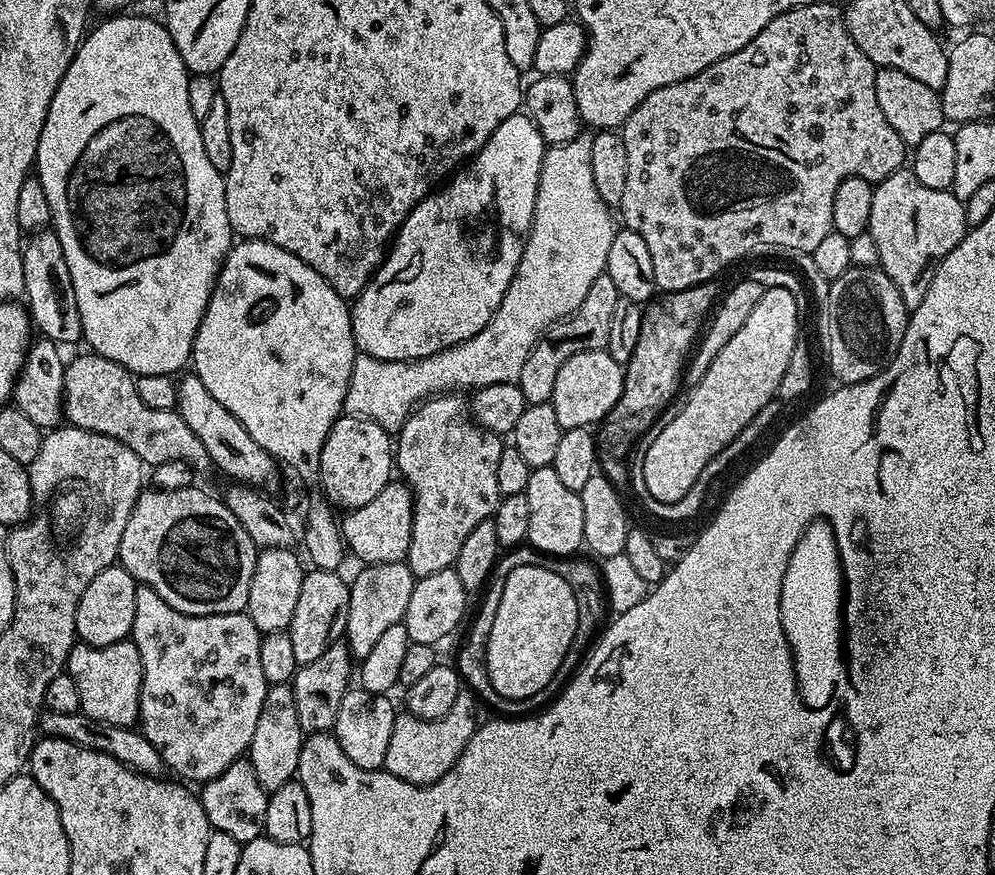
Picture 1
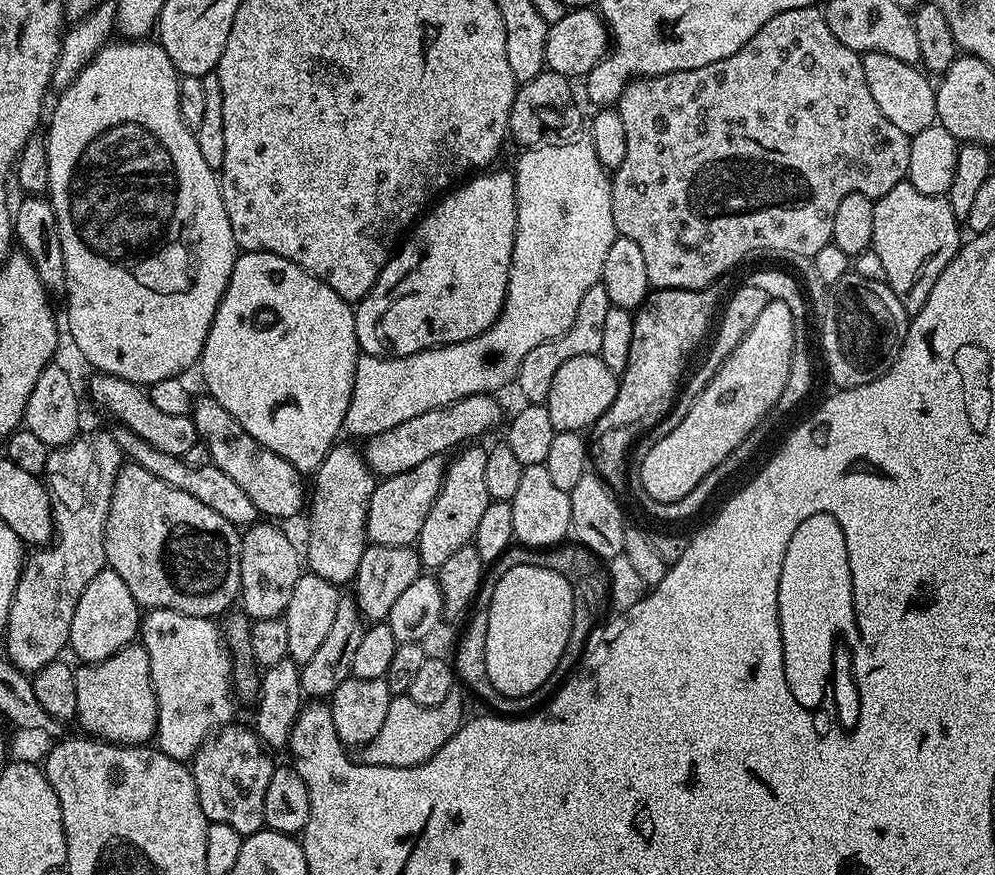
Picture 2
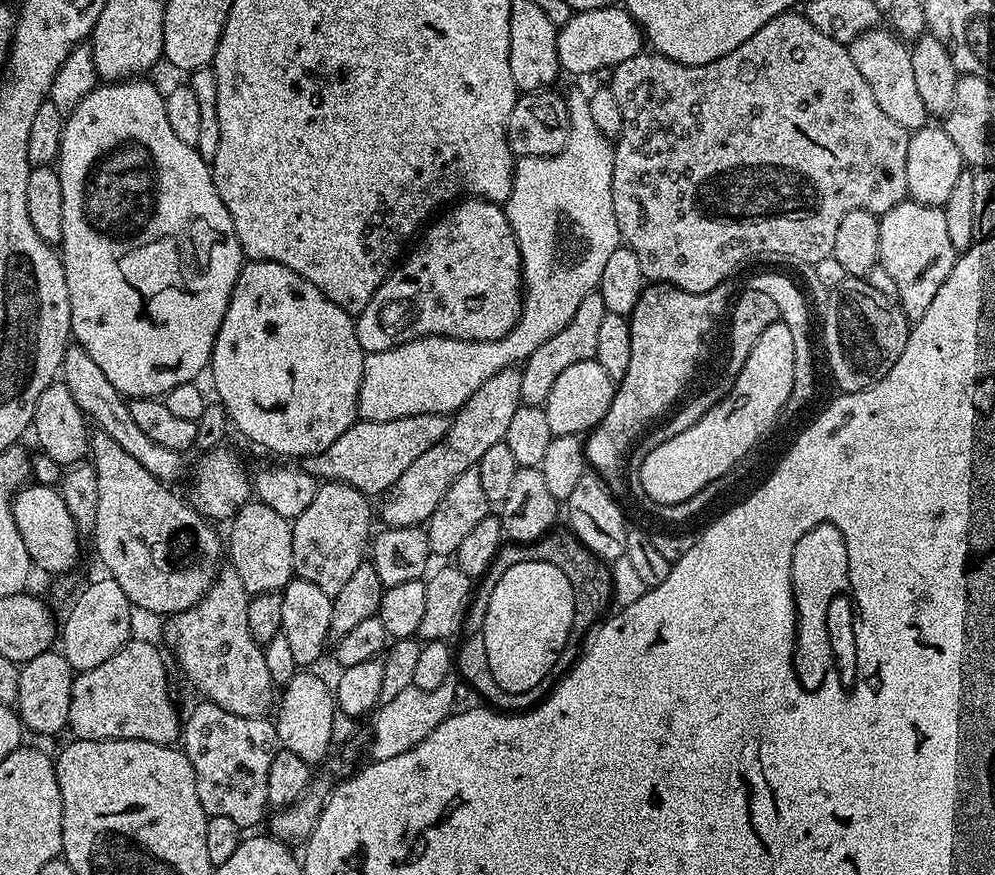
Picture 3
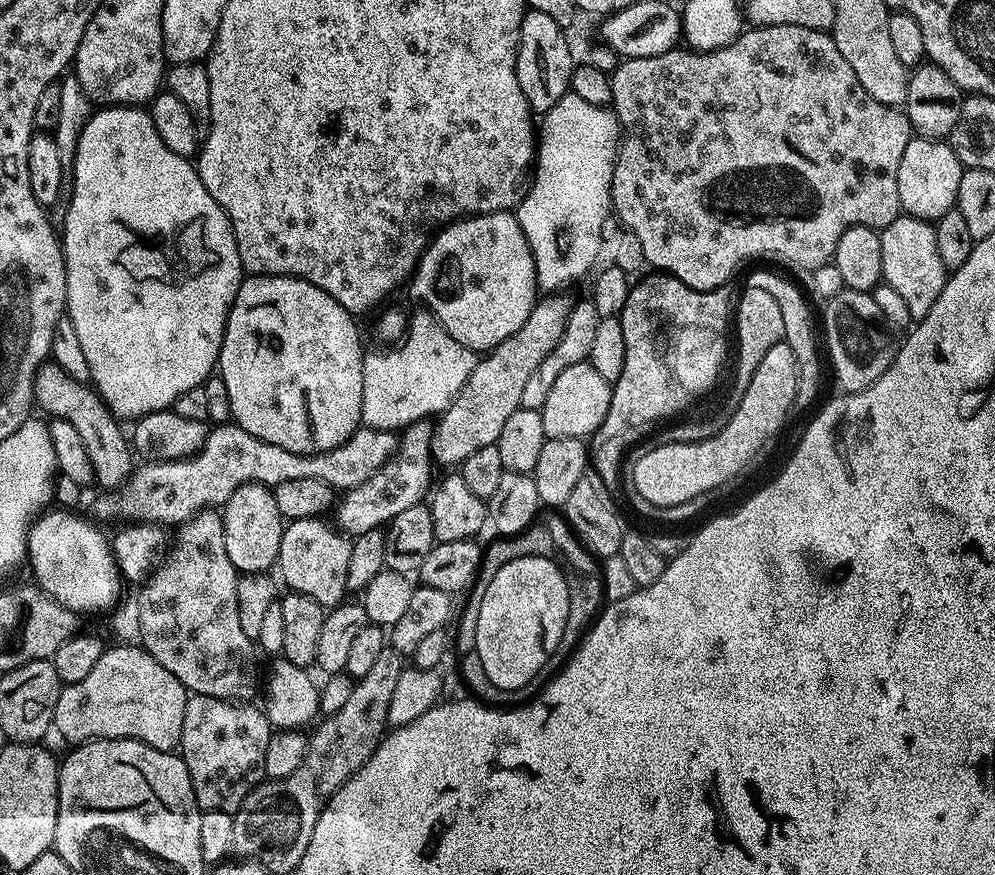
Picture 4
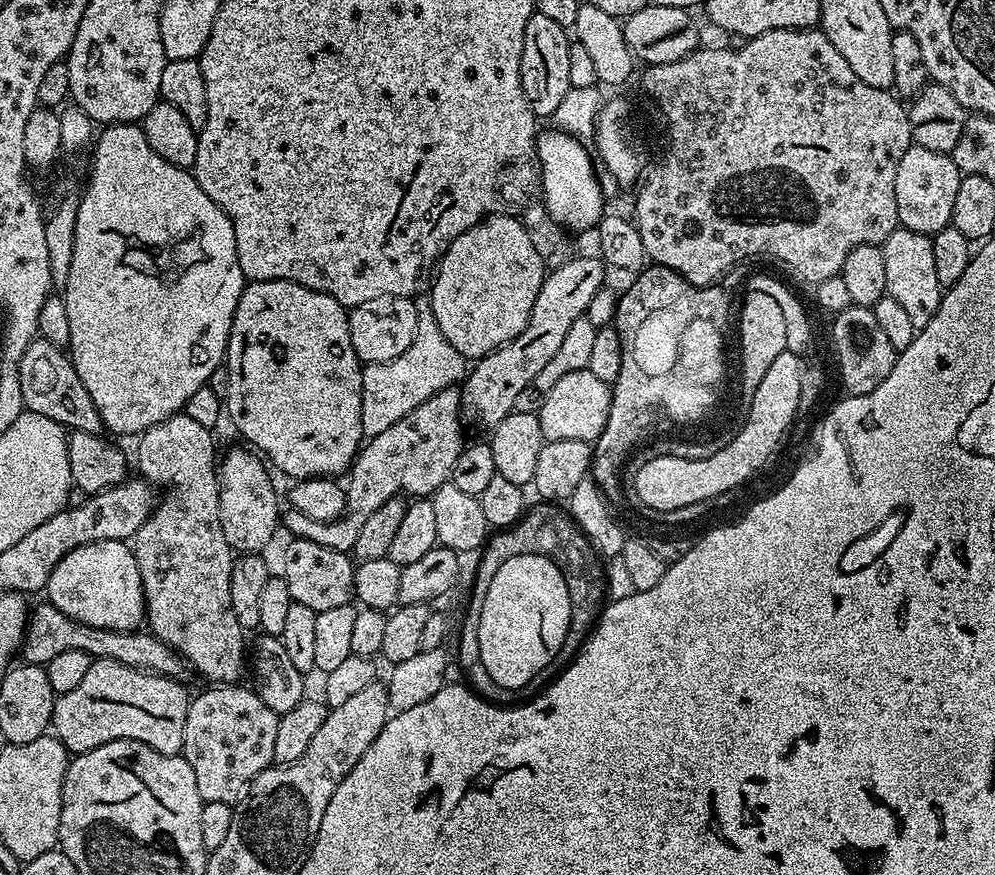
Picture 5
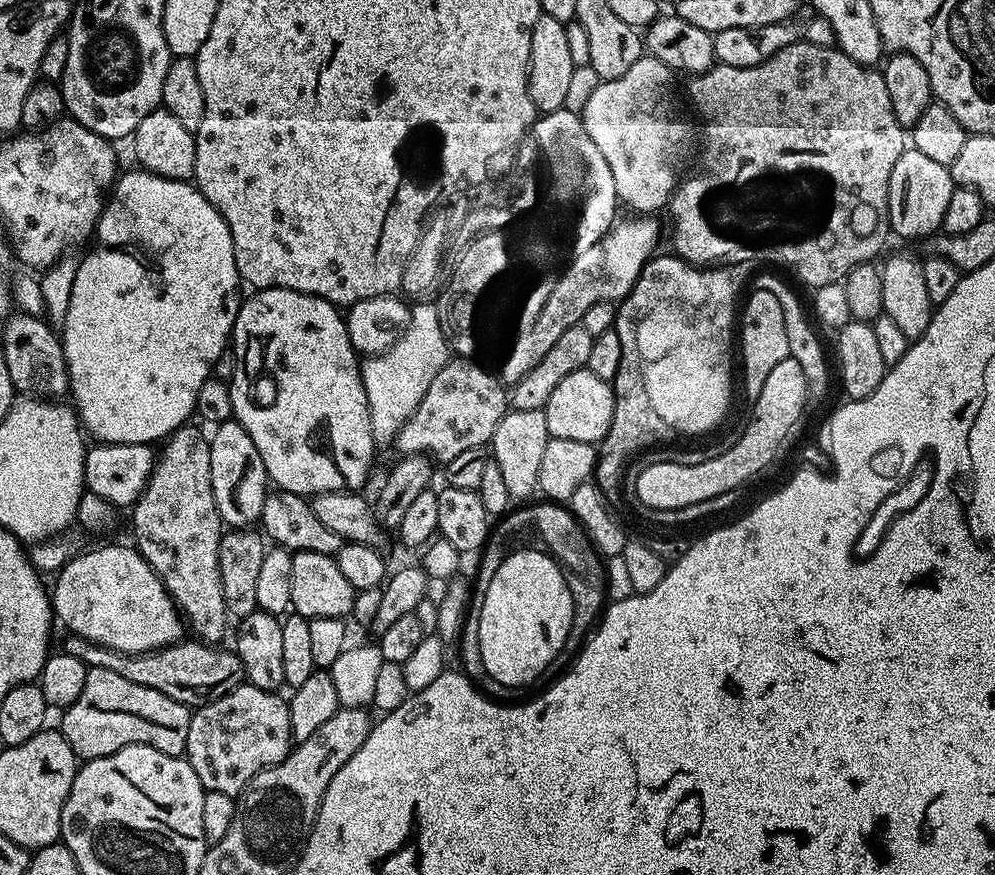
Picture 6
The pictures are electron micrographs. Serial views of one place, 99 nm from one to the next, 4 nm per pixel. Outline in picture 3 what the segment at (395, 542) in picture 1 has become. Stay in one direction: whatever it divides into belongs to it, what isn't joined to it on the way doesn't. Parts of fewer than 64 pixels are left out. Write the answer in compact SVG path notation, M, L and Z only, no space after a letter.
M515 367L504 368L494 378L486 378L474 394L455 413L448 425L448 433L426 454L414 461L410 470L398 478L396 485L388 489L384 500L384 521L389 528L414 528L427 525L430 514L442 502L446 490L454 481L466 474L466 470L475 468L477 462L490 450L490 446L501 443L506 429L514 418L514 410L521 407L520 373Z

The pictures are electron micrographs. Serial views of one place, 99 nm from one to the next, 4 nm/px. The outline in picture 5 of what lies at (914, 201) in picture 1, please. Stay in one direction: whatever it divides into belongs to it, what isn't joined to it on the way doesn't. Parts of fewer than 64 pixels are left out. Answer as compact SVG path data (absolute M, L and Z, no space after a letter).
M897 226L882 247L886 258L886 294L906 310L917 330L924 328L930 318L934 318L942 295L942 286L934 267L932 236Z

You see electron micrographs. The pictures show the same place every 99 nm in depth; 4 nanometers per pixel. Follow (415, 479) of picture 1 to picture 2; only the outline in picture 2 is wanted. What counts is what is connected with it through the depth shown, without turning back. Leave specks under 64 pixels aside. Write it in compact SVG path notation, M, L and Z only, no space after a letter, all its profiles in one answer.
M476 446L465 447L456 454L461 456L451 457L453 460L450 460L444 473L442 490L438 498L434 498L434 506L430 506L426 522L422 522L414 547L425 569L439 570L442 562L450 559L457 550L462 550L462 546L473 543L478 522L482 522L482 514L486 514L486 506L490 502L486 490L486 451L483 447L472 447Z

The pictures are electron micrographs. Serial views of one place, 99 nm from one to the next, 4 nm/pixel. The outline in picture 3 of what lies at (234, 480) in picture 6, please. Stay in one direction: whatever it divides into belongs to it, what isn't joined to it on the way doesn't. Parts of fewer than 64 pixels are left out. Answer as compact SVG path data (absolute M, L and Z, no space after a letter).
M249 502L236 511L230 521L228 536L226 532L226 556L230 566L238 570L242 586L246 586L249 597L283 592L284 587L294 579L294 546L292 545L292 526L270 506L259 502Z

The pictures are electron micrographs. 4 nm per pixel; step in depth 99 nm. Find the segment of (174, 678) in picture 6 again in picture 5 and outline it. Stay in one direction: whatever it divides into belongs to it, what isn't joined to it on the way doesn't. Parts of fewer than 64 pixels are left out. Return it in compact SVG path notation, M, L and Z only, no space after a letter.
M41 602L31 609L28 617L28 627L24 634L22 645L22 660L26 664L46 666L50 658L65 650L82 650L82 654L91 656L93 660L113 660L122 662L122 666L136 668L140 672L151 672L154 676L179 677L180 671L186 668L180 655L166 642L152 635L147 630L135 632L107 632L98 626L86 626L55 608L53 604Z

